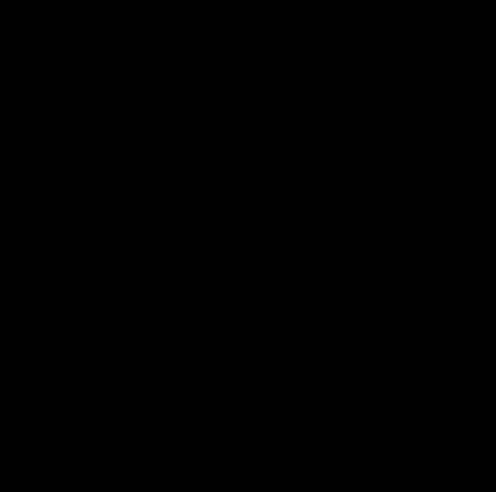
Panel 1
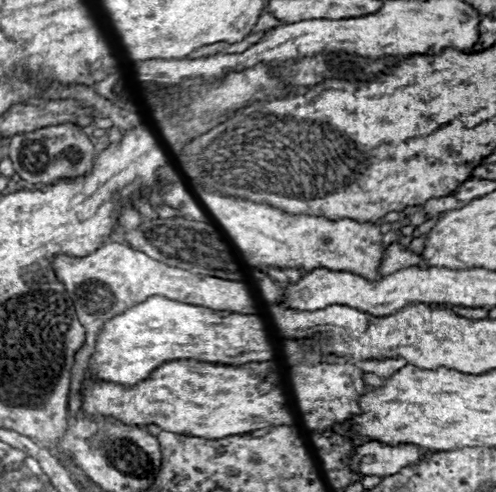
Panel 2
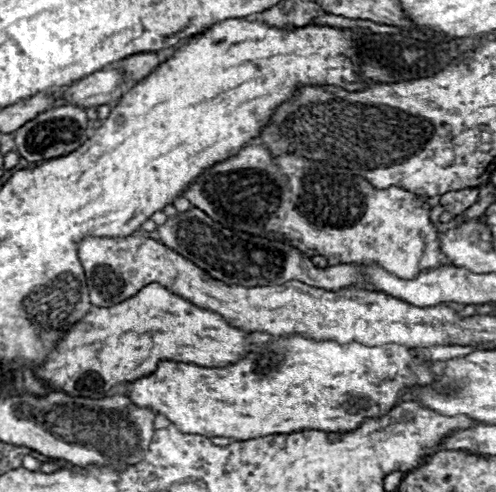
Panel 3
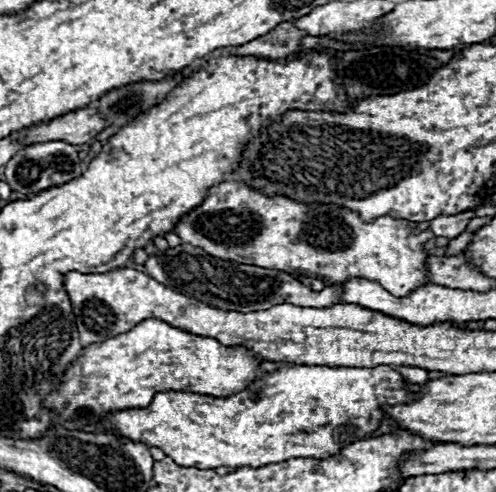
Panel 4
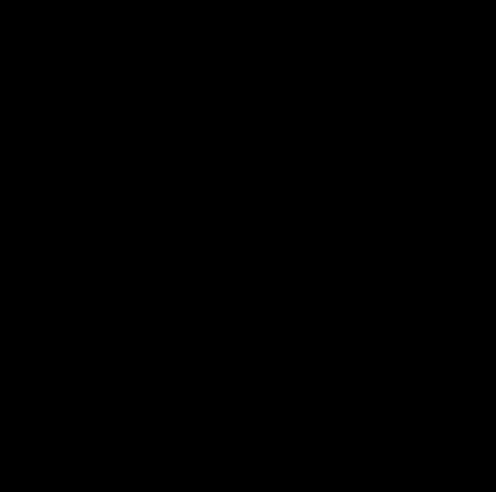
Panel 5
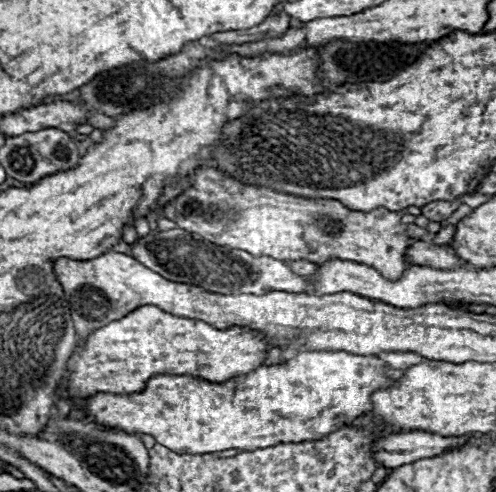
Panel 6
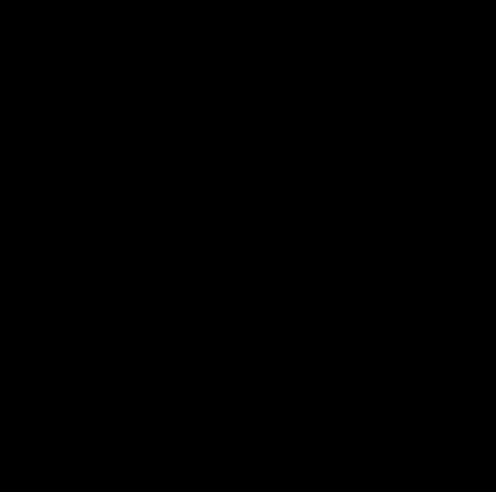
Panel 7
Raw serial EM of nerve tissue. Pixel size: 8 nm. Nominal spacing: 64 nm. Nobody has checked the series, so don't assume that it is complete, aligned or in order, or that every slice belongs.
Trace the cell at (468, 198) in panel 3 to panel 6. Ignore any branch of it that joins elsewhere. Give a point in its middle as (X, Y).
(437, 212)

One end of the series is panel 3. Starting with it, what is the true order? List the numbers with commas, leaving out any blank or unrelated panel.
3, 4, 6, 2

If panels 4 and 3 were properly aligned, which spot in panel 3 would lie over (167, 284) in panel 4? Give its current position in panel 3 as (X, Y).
(170, 248)

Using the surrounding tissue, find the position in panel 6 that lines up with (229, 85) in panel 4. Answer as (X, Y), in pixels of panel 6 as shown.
(225, 71)

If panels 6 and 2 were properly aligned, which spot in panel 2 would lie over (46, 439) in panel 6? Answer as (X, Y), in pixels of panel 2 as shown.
(62, 432)

